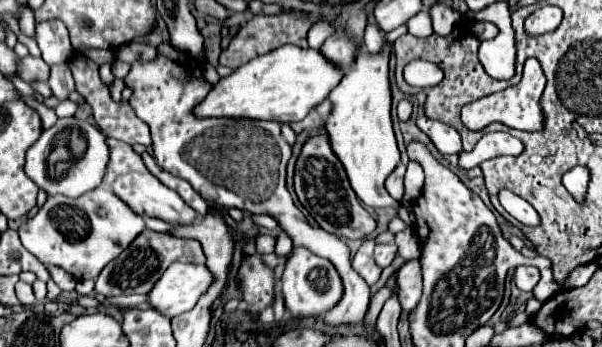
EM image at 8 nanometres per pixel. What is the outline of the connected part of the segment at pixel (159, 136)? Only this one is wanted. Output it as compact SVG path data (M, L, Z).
M170 41L156 47L152 61L134 61L124 83L132 89L130 105L134 113L148 123L152 133L152 149L158 165L186 179L198 195L208 203L222 209L242 209L256 215L270 215L276 219L294 245L302 245L312 253L328 259L344 285L342 299L326 313L328 325L358 323L370 301L370 287L350 265L348 245L320 229L312 227L302 211L294 205L286 189L286 161L290 159L290 145L280 135L280 123L256 121L256 119L224 119L224 117L196 117L194 107L210 93L212 85L202 75L200 59L192 59L188 53L176 49Z

